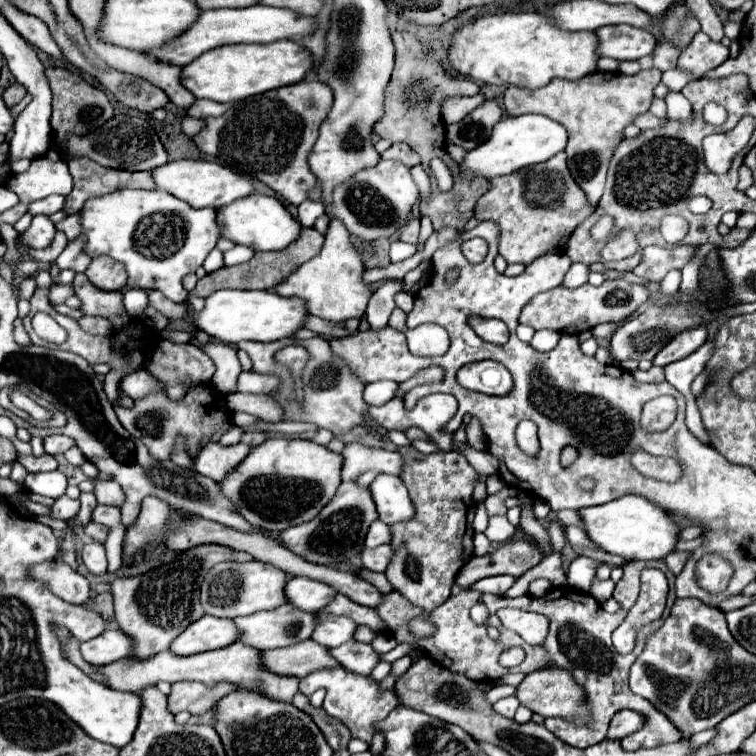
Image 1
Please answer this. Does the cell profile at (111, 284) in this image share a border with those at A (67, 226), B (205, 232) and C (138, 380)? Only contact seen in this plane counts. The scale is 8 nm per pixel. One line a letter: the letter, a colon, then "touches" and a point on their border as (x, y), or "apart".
A: apart
B: touches (118, 263)
C: apart

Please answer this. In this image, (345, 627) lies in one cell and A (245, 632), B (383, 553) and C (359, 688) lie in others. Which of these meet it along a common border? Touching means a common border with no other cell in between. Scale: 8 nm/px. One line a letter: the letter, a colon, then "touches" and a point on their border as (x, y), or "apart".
A: touches (314, 626)
B: apart
C: apart

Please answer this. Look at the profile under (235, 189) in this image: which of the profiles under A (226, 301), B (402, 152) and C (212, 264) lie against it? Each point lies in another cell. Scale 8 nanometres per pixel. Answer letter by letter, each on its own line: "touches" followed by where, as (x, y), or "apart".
A: apart
B: apart
C: apart

